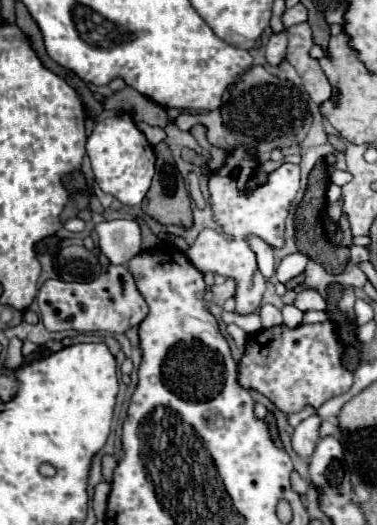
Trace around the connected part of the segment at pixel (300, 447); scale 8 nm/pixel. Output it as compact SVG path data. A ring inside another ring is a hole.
M312 415L308 419L304 419L292 435L292 449L296 451L296 455L300 457L310 457L316 449L316 443L320 441L318 437L318 427L320 427L320 417Z

